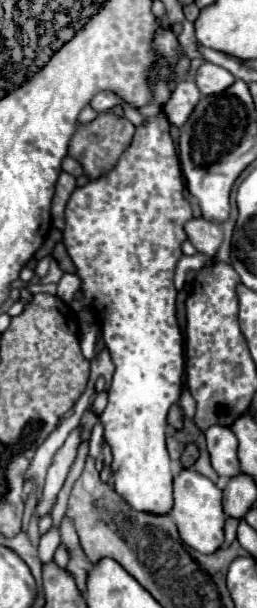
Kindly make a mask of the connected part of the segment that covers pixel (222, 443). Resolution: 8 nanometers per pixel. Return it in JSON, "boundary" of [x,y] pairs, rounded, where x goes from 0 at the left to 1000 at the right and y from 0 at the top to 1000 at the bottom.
{"boundary":[[[813,701],[798,707],[821,763],[868,786],[907,786],[938,776],[922,753],[922,717],[891,701]]]}

